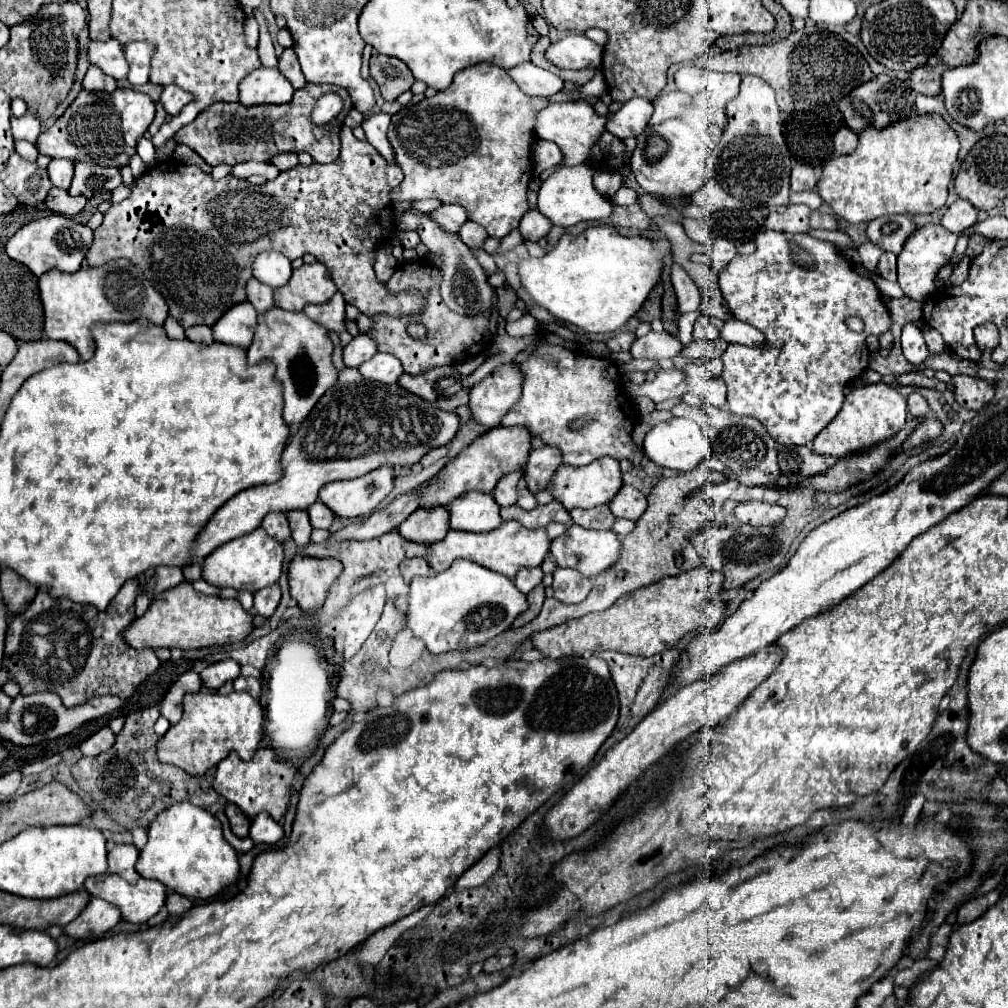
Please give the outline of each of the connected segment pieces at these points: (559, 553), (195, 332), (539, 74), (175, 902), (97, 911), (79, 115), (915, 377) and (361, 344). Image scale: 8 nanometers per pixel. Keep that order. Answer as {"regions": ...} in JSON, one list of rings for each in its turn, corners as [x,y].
{"regions":[[[[570,525],[566,533],[552,539],[550,555],[558,567],[570,567],[582,575],[598,575],[620,557],[620,539],[614,531],[594,531]]],[[[200,325],[186,329],[186,337],[188,337],[190,341],[206,343],[206,345],[210,345],[210,343],[214,341],[214,337],[212,337],[212,329],[210,329],[210,327],[200,327]]],[[[530,61],[520,63],[520,67],[514,67],[512,71],[508,71],[508,75],[528,95],[550,97],[564,87],[564,81],[558,75],[554,75],[546,69],[540,69]]],[[[168,893],[168,899],[166,899],[164,907],[168,909],[170,915],[182,915],[192,907],[192,901],[182,897],[182,895],[178,895],[178,893]]],[[[90,897],[88,905],[84,907],[82,915],[72,919],[68,925],[62,927],[64,935],[72,939],[94,939],[102,937],[108,929],[112,929],[120,921],[120,911],[96,897]]],[[[86,89],[74,99],[66,113],[48,129],[42,131],[36,147],[52,159],[64,157],[70,161],[90,161],[102,167],[124,167],[136,153],[138,139],[146,133],[154,119],[154,103],[146,93],[132,89],[116,89],[112,93],[90,93]]],[[[912,371],[912,373],[900,375],[900,377],[898,377],[898,383],[900,383],[900,385],[918,385],[918,387],[930,387],[930,389],[934,389],[936,383],[938,383],[938,379],[928,379],[928,377],[926,377],[924,373],[920,373],[920,371]]],[[[368,335],[354,337],[348,345],[344,345],[346,367],[358,367],[360,363],[368,361],[376,351],[378,351],[378,345]]]]}

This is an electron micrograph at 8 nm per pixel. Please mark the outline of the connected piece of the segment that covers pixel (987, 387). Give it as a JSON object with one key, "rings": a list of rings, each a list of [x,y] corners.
{"rings":[[[956,375],[952,377],[950,385],[956,393],[956,401],[960,407],[966,409],[980,409],[986,403],[992,401],[994,397],[994,383],[978,377],[966,377],[966,375]]]}

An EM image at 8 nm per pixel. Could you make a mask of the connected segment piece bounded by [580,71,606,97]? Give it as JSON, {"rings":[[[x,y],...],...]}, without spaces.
{"rings":[[[598,71],[596,73],[596,77],[590,81],[590,83],[586,83],[584,87],[580,87],[580,91],[584,93],[584,95],[592,95],[592,97],[600,97],[604,91],[606,91],[606,81],[604,81],[604,77],[602,77],[602,73]]]}

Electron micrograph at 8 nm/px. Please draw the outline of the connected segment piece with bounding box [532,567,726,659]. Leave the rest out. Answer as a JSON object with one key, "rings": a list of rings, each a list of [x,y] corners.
{"rings":[[[696,567],[662,579],[660,583],[636,589],[602,613],[588,613],[580,619],[570,619],[562,625],[538,631],[532,635],[532,645],[544,657],[552,659],[566,655],[580,657],[584,651],[596,653],[606,649],[652,657],[694,629],[716,629],[722,621],[724,611],[726,601],[722,599],[722,573],[710,571],[706,567]]]}

